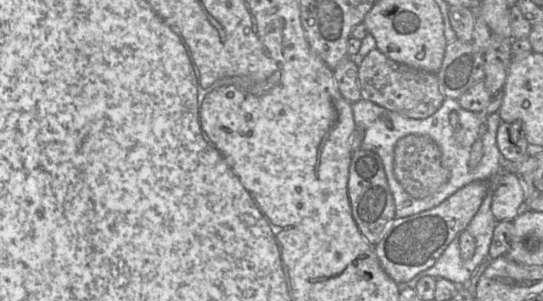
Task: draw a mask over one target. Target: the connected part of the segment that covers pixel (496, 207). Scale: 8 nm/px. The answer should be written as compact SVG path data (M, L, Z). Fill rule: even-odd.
M500 173L490 182L491 211L497 221L512 221L525 205L522 179L514 173Z

